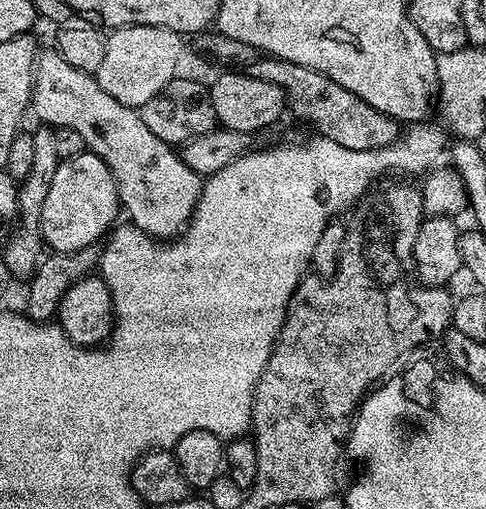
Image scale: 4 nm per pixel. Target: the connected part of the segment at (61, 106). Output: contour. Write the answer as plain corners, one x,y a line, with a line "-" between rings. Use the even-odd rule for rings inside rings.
41,51
36,58
36,71
32,73
30,108
33,113
36,111
41,125
51,126
53,129
75,130
82,138
85,149
106,162
120,195
123,215
128,215
125,217
135,228
165,242
184,231
200,197
202,177
190,170
190,166
186,166
181,153
173,145
162,142
162,138
151,132
146,122
142,122
137,109
118,102
118,98
110,98
110,94
102,90
93,73
74,70
74,66
70,66
70,62
66,62
60,52

